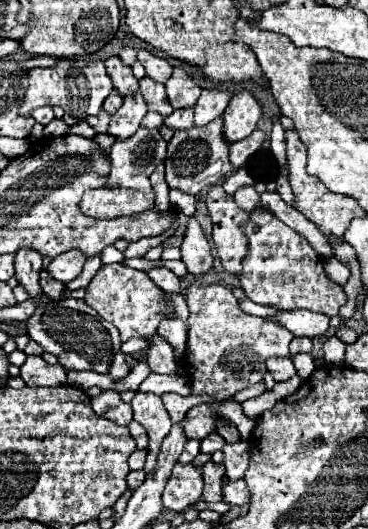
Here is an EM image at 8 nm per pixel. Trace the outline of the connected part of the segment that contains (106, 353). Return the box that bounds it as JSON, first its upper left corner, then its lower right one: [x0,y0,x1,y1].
[26,300,122,374]

